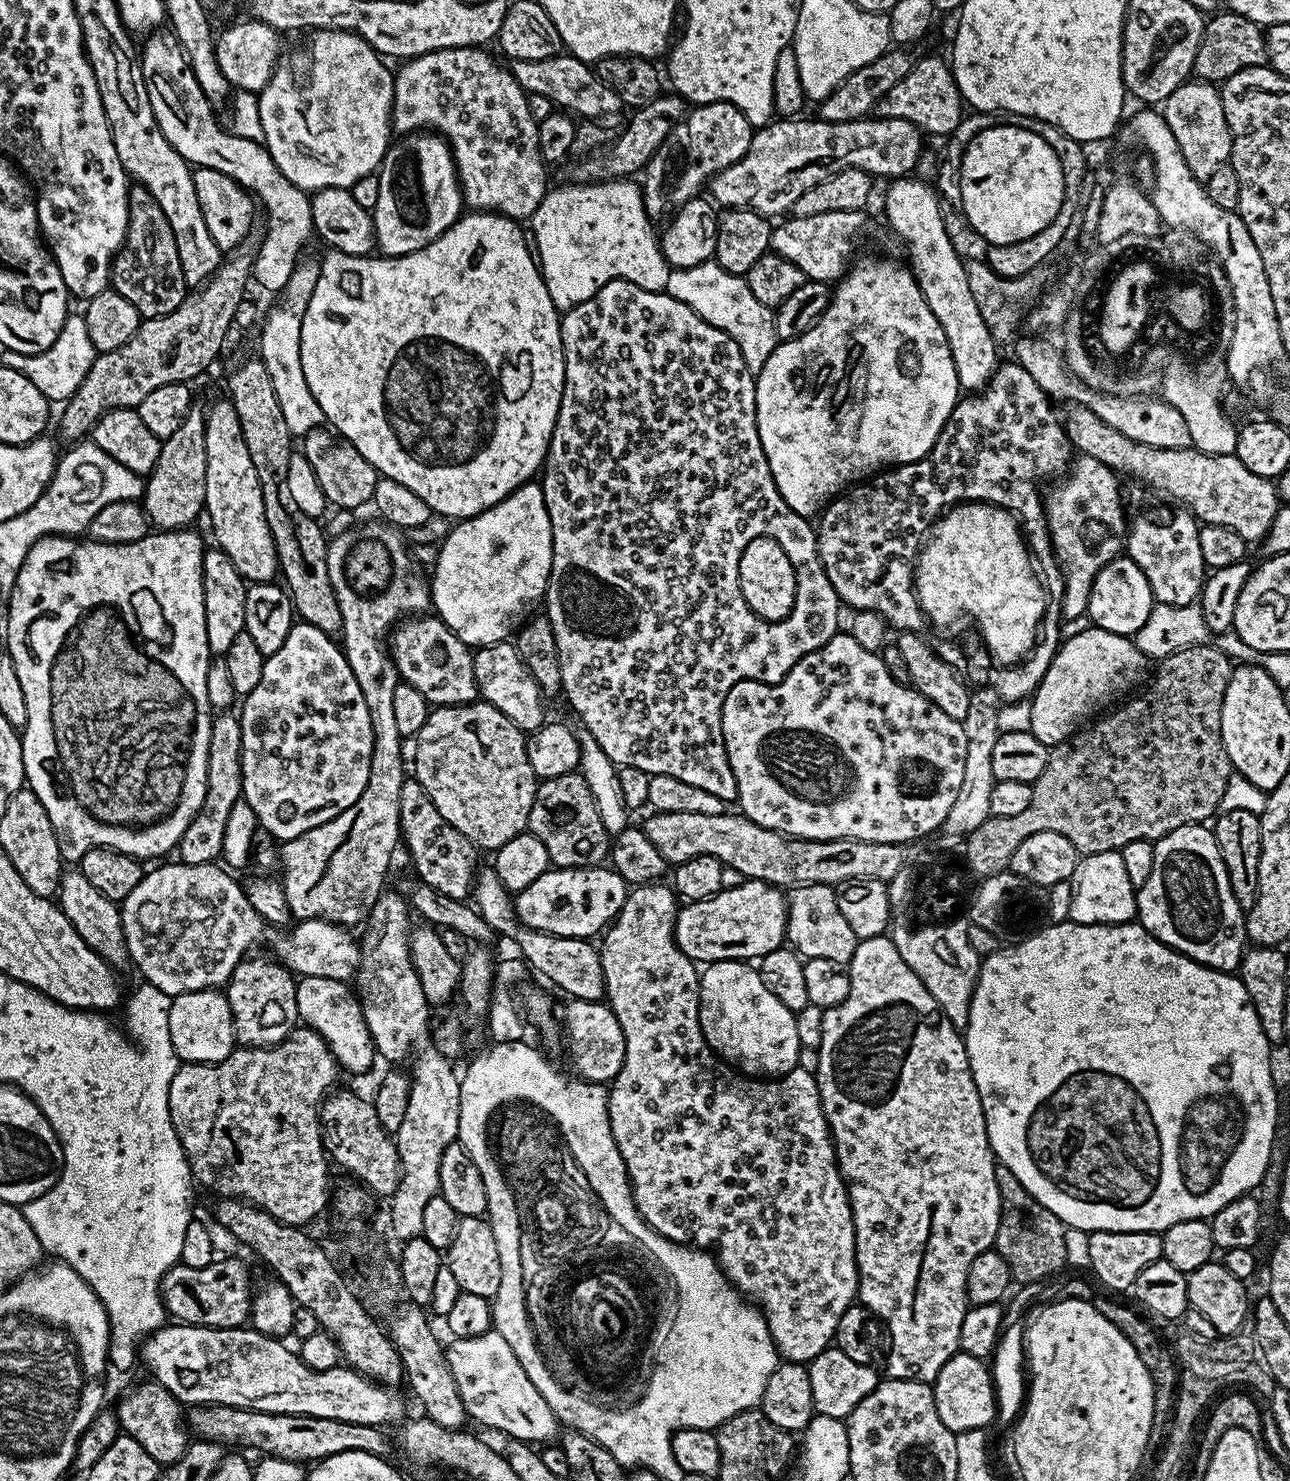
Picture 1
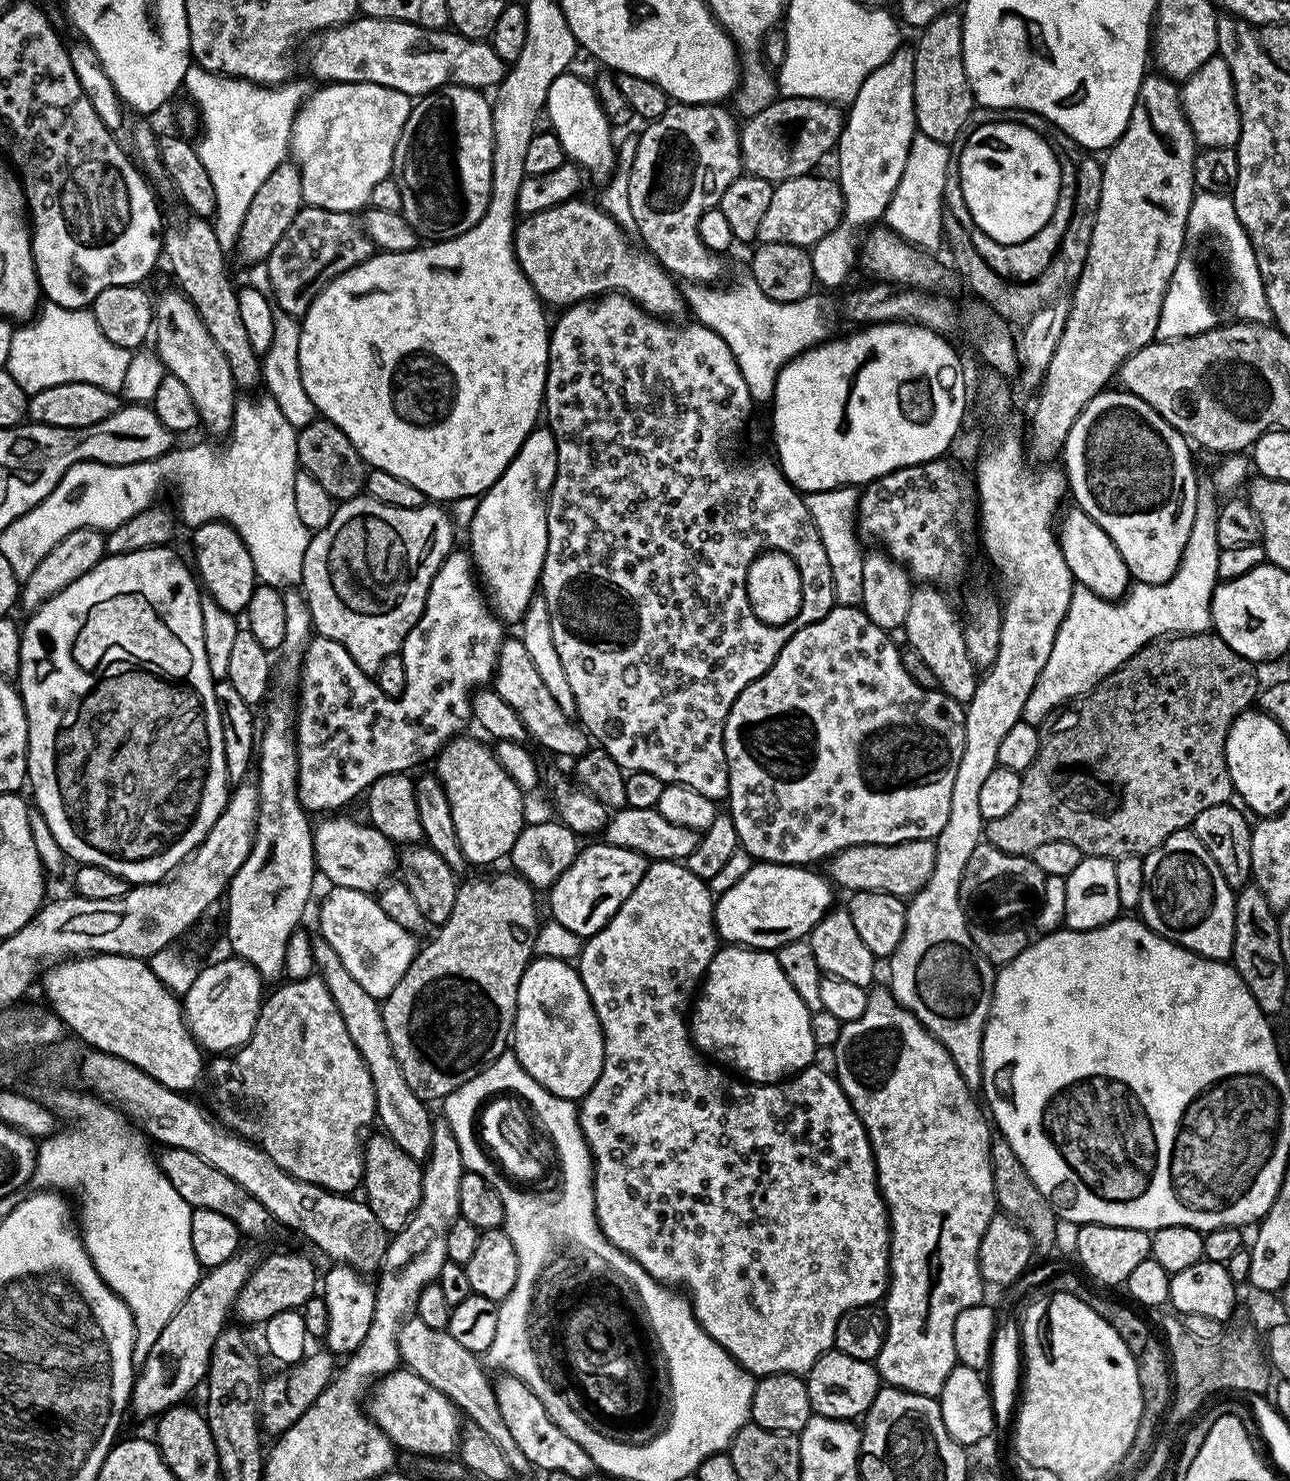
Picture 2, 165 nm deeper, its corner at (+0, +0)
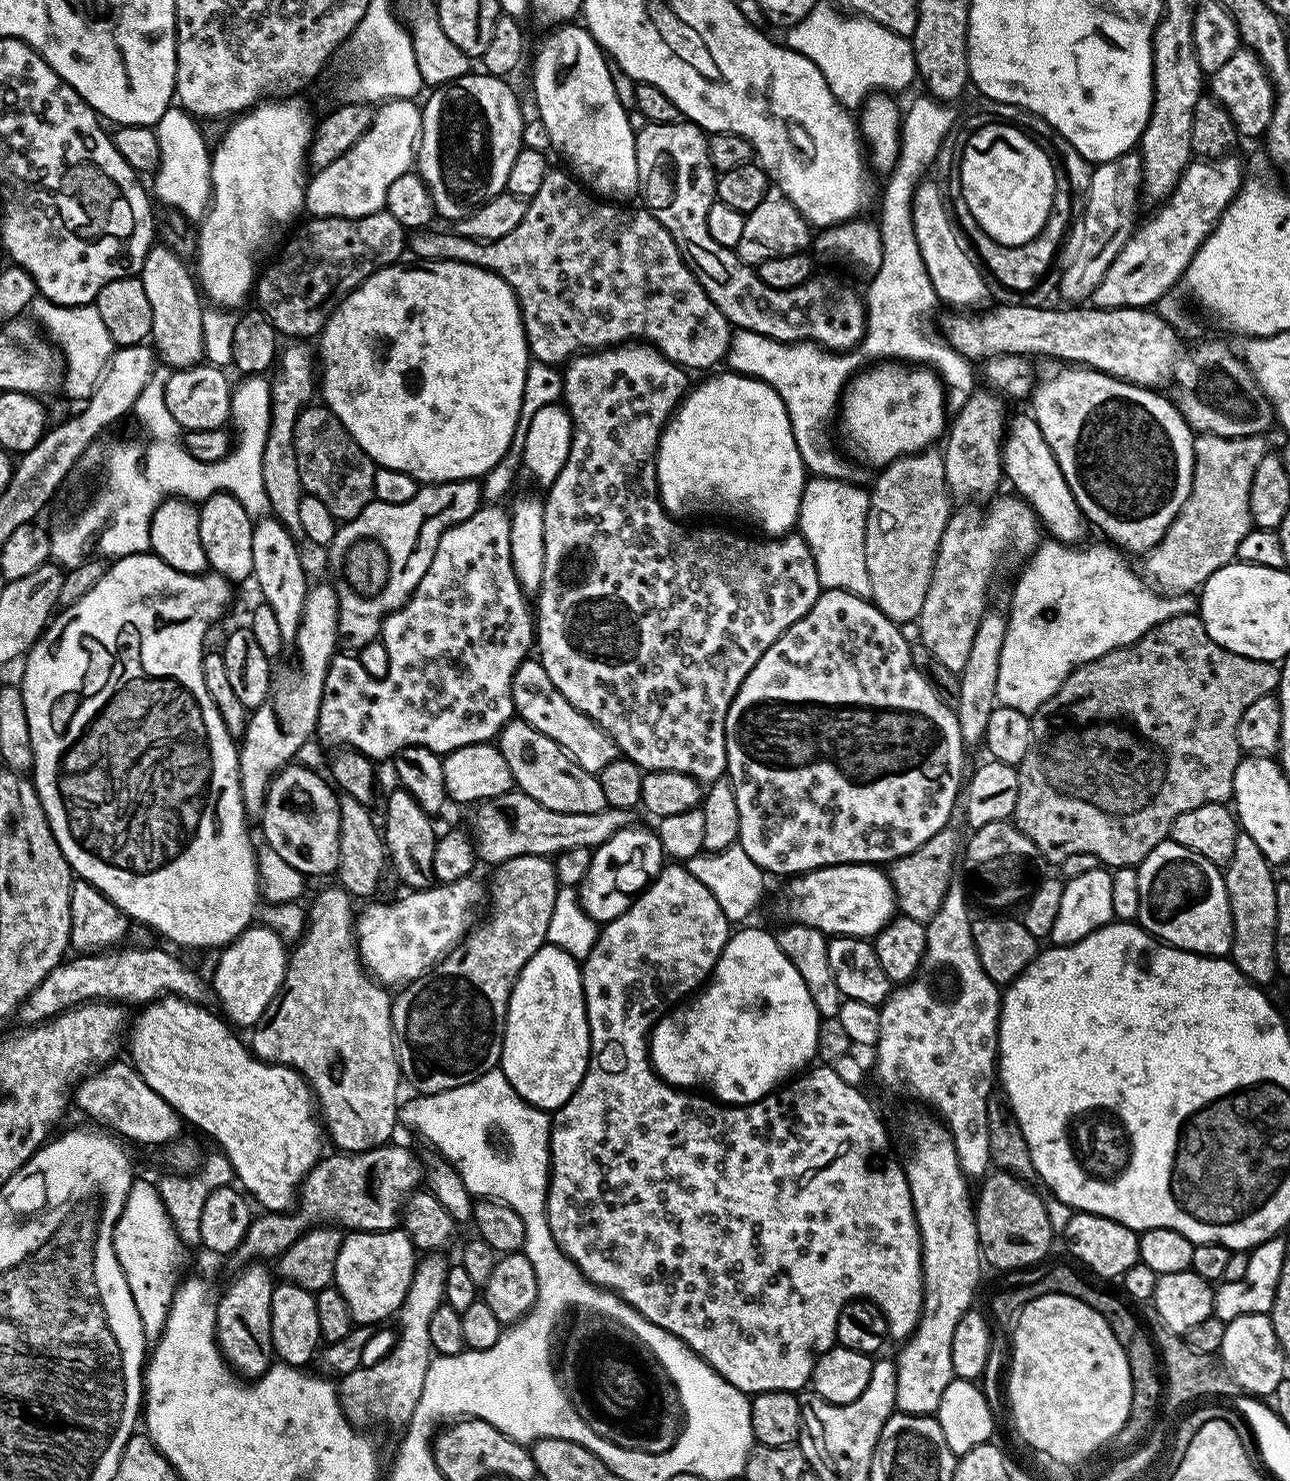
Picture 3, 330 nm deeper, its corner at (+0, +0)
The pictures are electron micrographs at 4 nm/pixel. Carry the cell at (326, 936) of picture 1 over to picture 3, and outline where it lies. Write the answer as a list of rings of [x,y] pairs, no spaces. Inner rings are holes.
[[[463,876],[461,880],[455,880],[453,884],[442,884],[437,883],[435,886],[430,888],[422,888],[419,890],[409,891],[408,896],[404,896],[401,900],[396,901],[394,904],[372,904],[376,902],[368,902],[364,909],[357,911],[355,913],[356,917],[356,949],[360,951],[360,960],[363,962],[364,967],[368,969],[369,973],[379,983],[385,986],[393,986],[392,984],[396,984],[395,986],[403,986],[413,980],[419,978],[419,976],[424,975],[424,973],[431,970],[431,968],[437,964],[439,960],[443,960],[445,956],[448,955],[449,952],[452,951],[453,948],[456,947],[457,944],[460,943],[461,940],[464,939],[465,936],[468,935],[470,929],[473,927],[474,921],[472,921],[472,907],[475,904],[485,903],[486,900],[486,888],[483,888],[482,885],[476,881],[476,878],[472,876]]]

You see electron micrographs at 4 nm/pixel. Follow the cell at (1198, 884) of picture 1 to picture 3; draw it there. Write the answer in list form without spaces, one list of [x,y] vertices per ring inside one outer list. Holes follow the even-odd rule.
[[[1164,840],[1136,868],[1140,914],[1138,923],[1157,940],[1196,952],[1199,956],[1227,957],[1232,950],[1232,911],[1224,885],[1224,873],[1202,854]]]

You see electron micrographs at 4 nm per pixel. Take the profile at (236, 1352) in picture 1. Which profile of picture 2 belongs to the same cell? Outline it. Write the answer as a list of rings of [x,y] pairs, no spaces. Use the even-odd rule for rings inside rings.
[[[397,1370],[380,1377],[372,1385],[366,1397],[366,1411],[368,1416],[382,1429],[397,1449],[405,1448],[408,1452],[414,1452],[418,1458],[448,1458],[457,1451],[462,1435],[461,1413],[442,1390],[434,1390],[426,1378],[418,1378],[418,1374],[407,1370]]]

